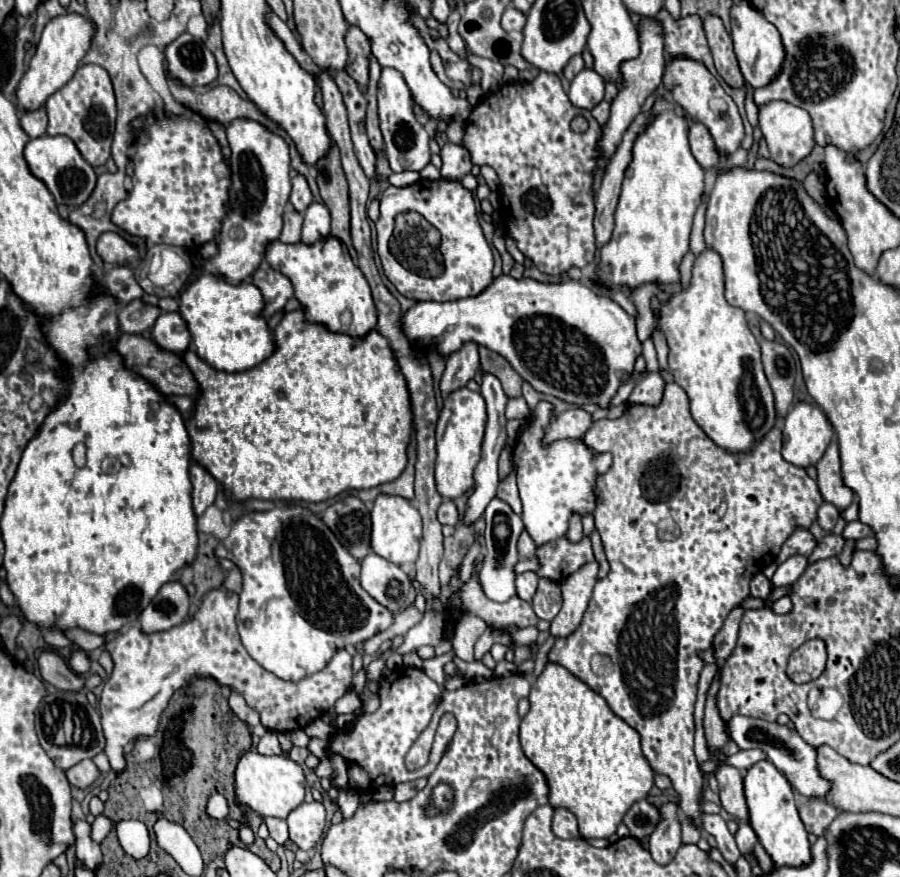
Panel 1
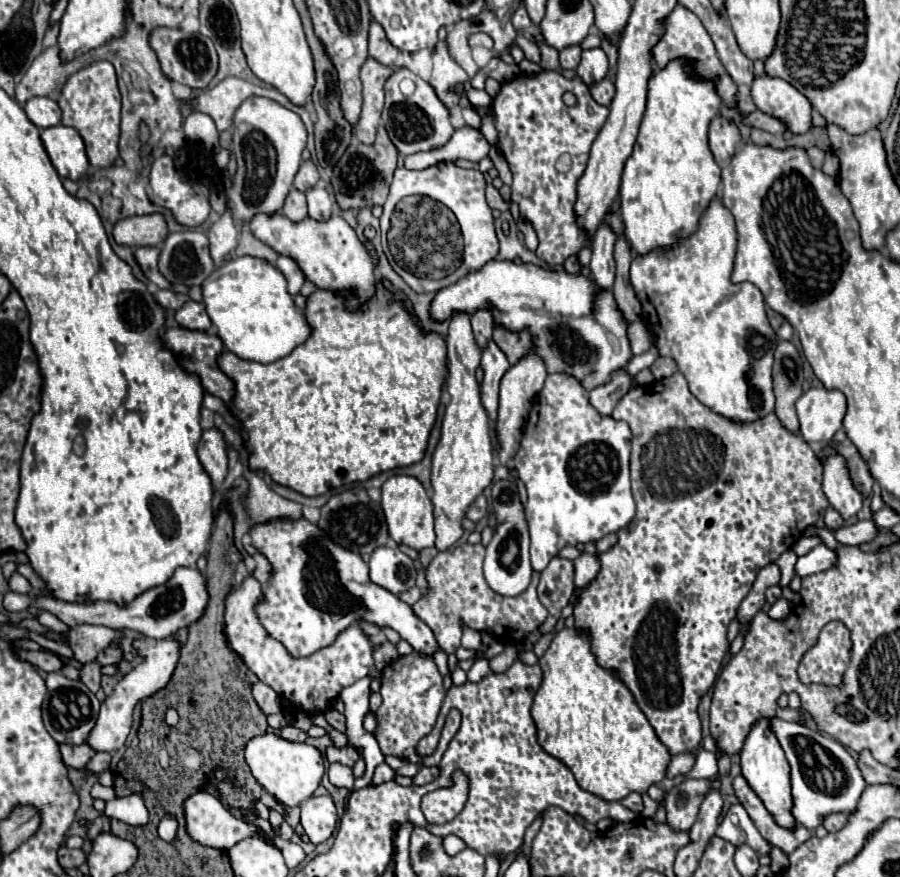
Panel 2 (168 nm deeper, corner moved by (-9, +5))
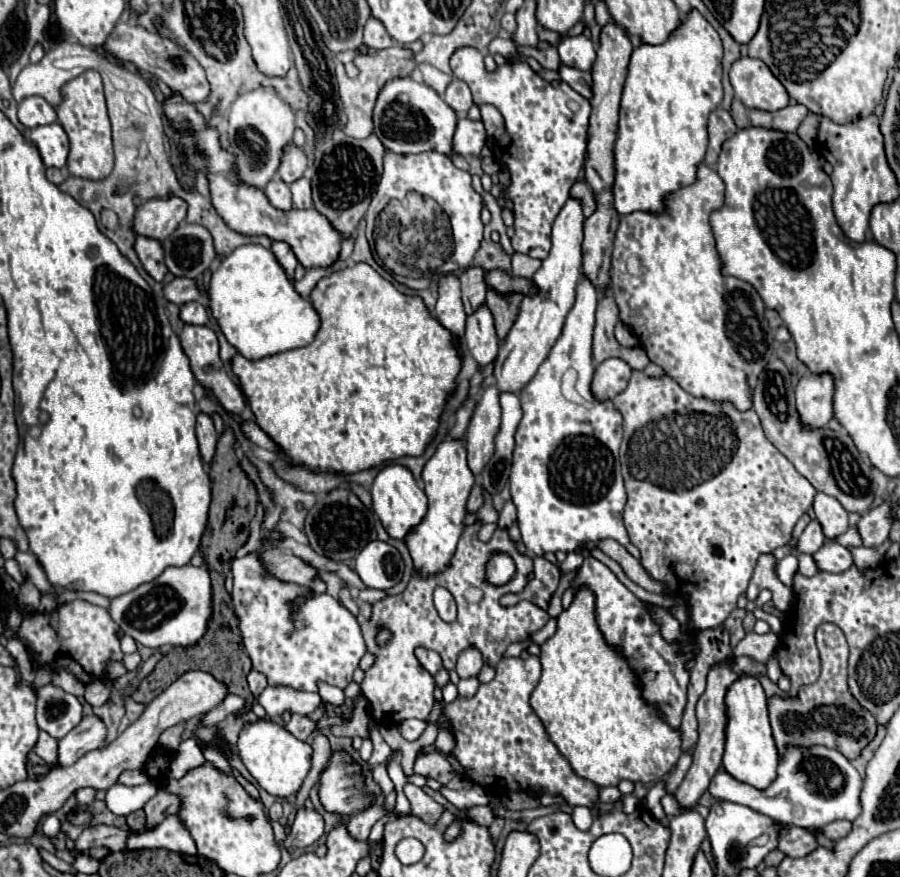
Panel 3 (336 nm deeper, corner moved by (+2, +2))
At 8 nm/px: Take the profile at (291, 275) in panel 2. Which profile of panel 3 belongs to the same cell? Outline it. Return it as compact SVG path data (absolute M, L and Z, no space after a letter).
M275 241L275 243L271 245L271 251L273 251L275 259L279 261L279 265L285 269L289 281L293 281L293 271L295 271L295 267L297 267L297 259L295 259L293 251L289 249L289 245L285 245L285 243L281 243L281 241Z

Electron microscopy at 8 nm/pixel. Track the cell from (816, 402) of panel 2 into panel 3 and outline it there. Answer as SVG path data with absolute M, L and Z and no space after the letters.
M807 375L795 387L797 413L807 431L821 429L833 417L833 379L829 375Z

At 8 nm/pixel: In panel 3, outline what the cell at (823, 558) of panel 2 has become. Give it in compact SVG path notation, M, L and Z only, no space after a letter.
M825 541L823 547L813 553L813 559L821 571L829 571L829 573L841 573L849 569L849 565L853 565L849 549L845 549L835 541Z

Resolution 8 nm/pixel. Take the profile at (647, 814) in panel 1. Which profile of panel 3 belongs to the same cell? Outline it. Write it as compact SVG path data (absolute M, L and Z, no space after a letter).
M609 787L609 789L599 789L599 797L601 797L601 803L607 803L607 805L615 805L617 801L621 801L621 791L617 787Z

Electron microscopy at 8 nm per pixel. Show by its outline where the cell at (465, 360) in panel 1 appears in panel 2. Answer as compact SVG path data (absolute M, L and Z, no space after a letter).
M476 310L476 314L472 314L472 330L476 336L476 342L484 348L486 342L492 338L492 328L494 328L494 318L492 318L492 310Z

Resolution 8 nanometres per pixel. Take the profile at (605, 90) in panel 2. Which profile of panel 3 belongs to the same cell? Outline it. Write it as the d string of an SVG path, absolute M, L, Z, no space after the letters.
M561 65L559 69L559 75L565 83L569 83L579 95L583 95L585 99L591 99L593 97L593 77L589 71L579 71L579 69L569 69L565 65Z

